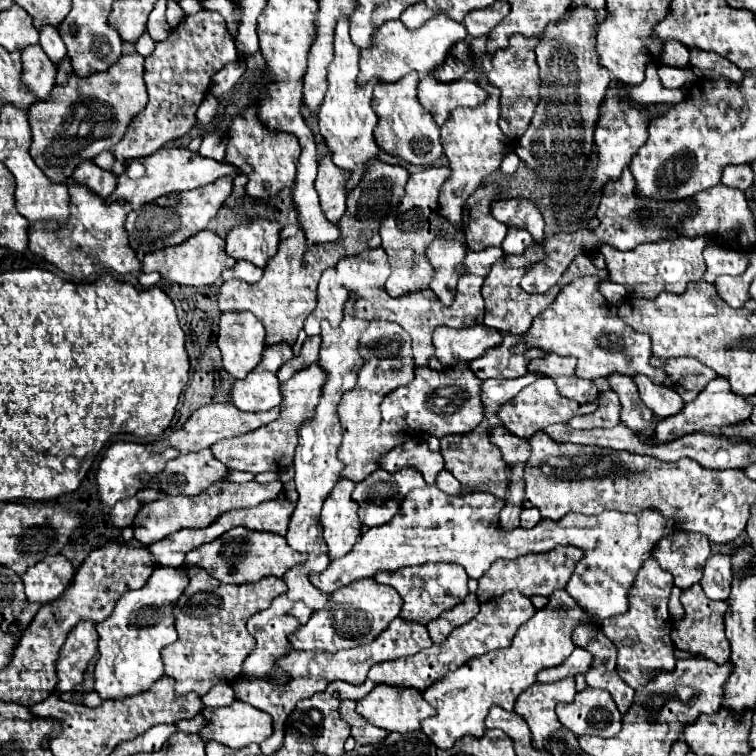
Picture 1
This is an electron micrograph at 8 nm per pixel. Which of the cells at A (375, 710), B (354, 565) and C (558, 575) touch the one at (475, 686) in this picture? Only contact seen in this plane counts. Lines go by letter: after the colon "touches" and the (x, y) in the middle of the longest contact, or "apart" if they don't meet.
A: touches (432, 709)
B: touches (579, 605)
C: touches (556, 590)

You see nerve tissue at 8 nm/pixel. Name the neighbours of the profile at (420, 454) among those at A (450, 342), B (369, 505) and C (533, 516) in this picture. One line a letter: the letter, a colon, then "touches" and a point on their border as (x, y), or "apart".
A: apart
B: touches (402, 468)
C: apart

